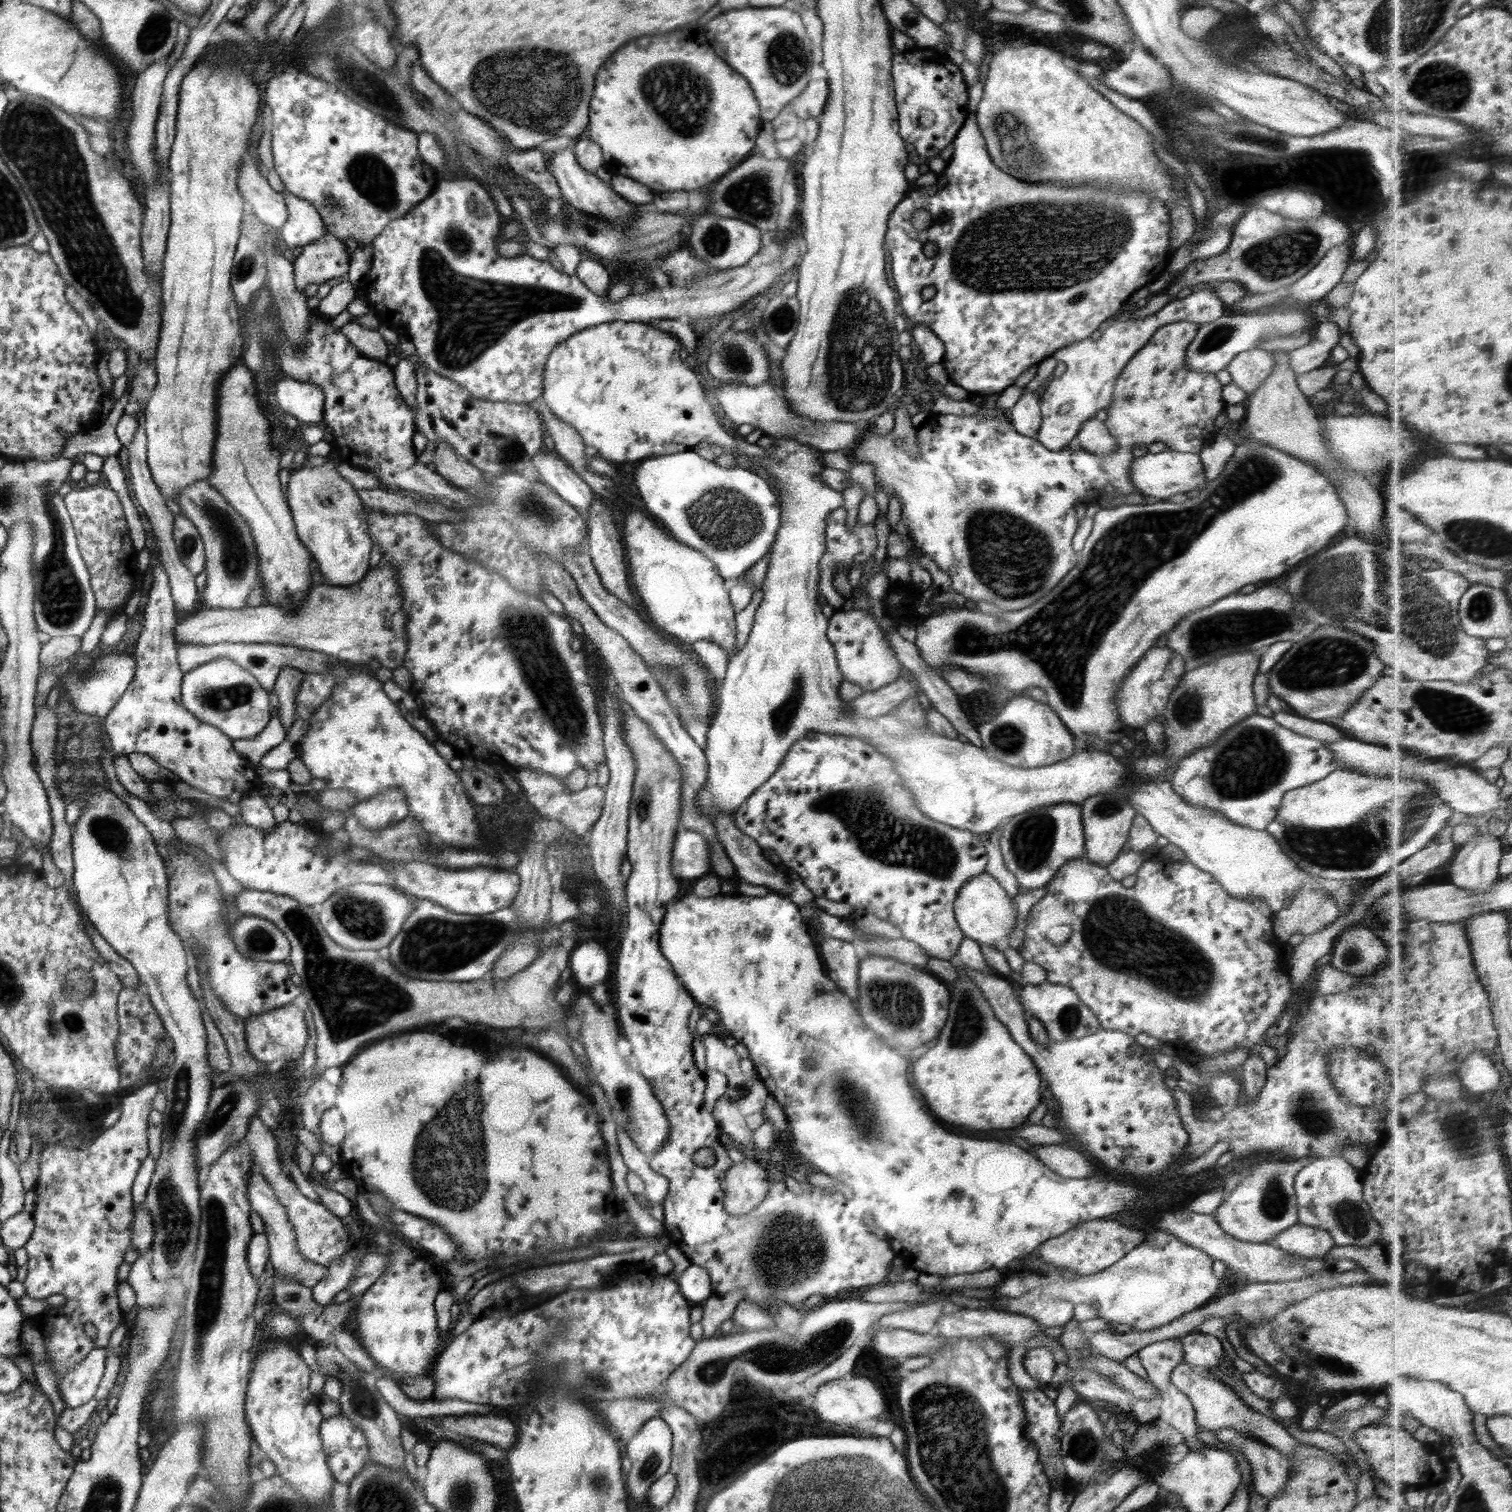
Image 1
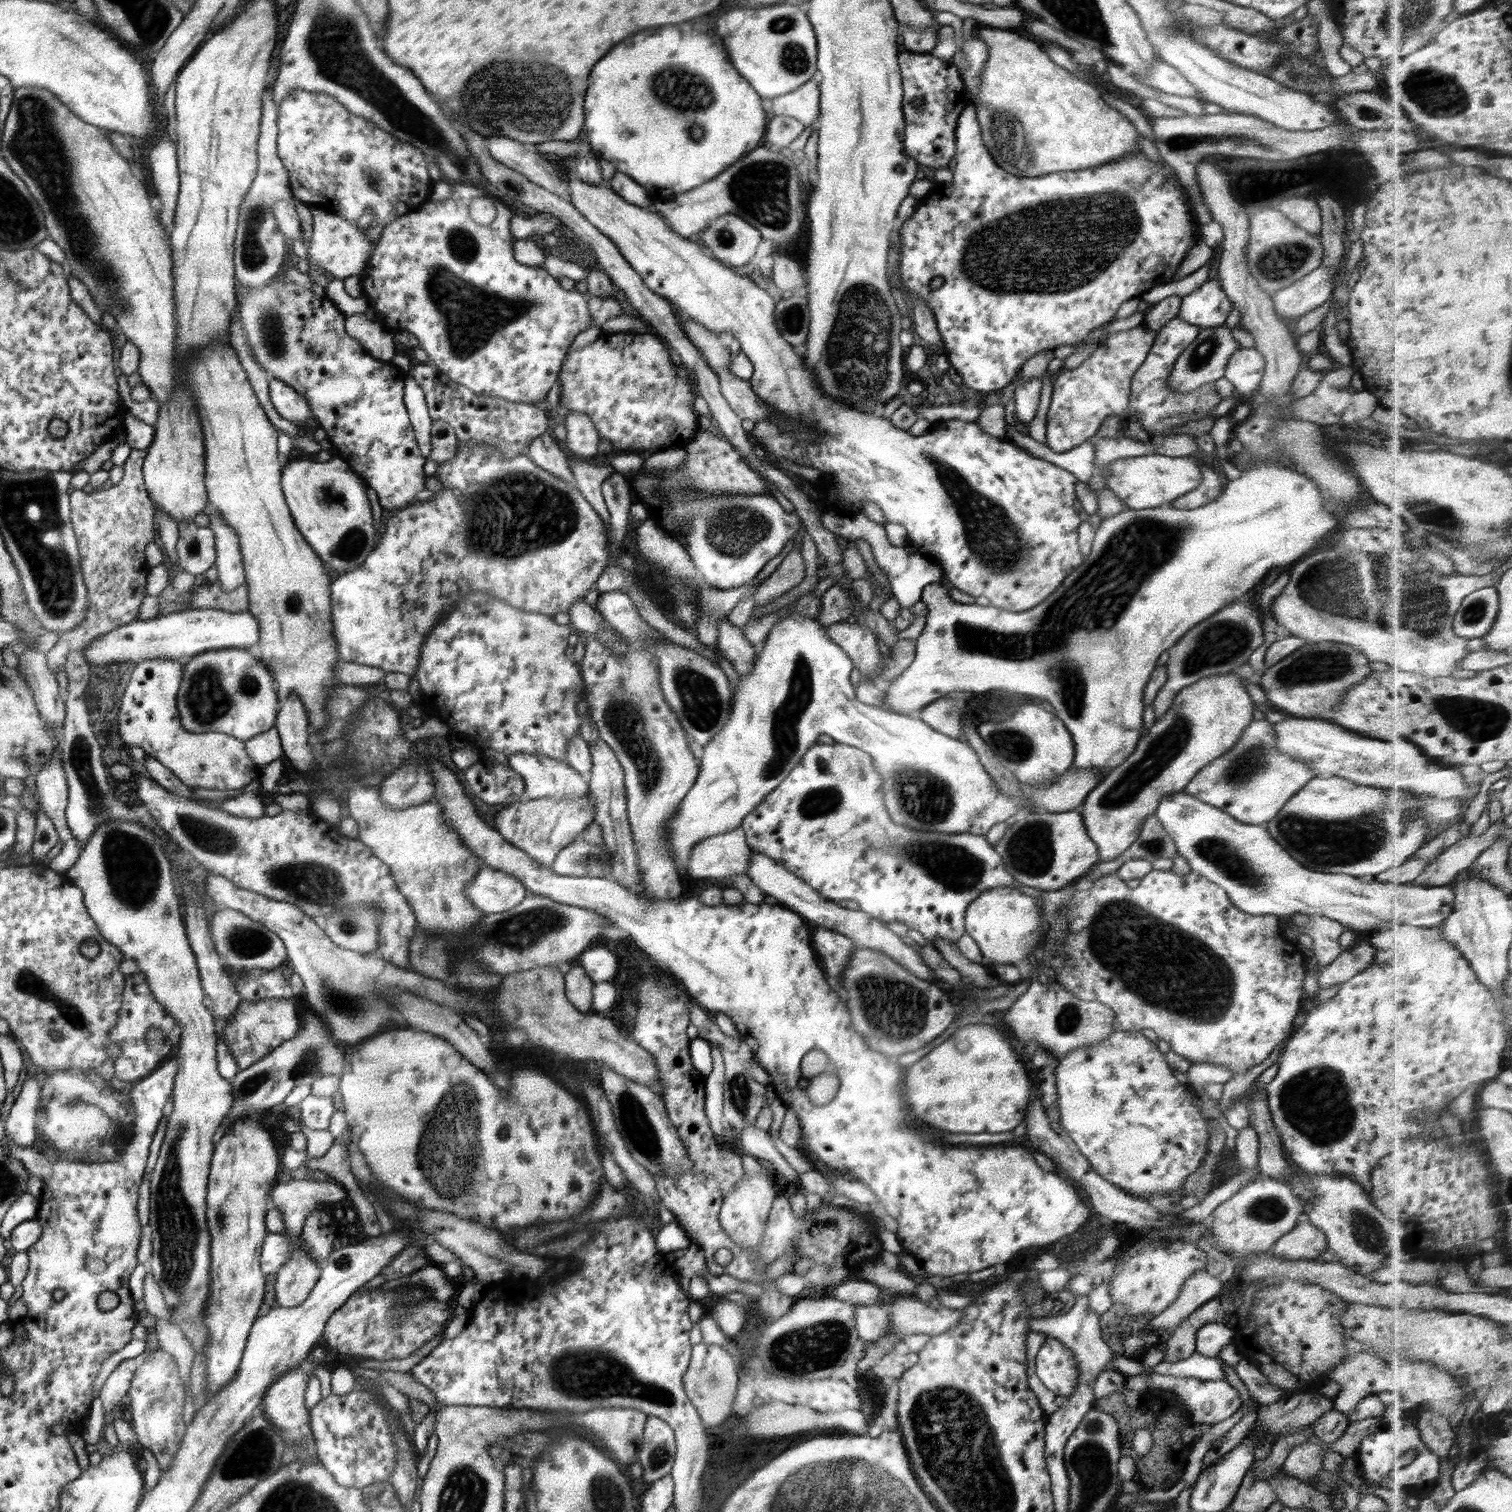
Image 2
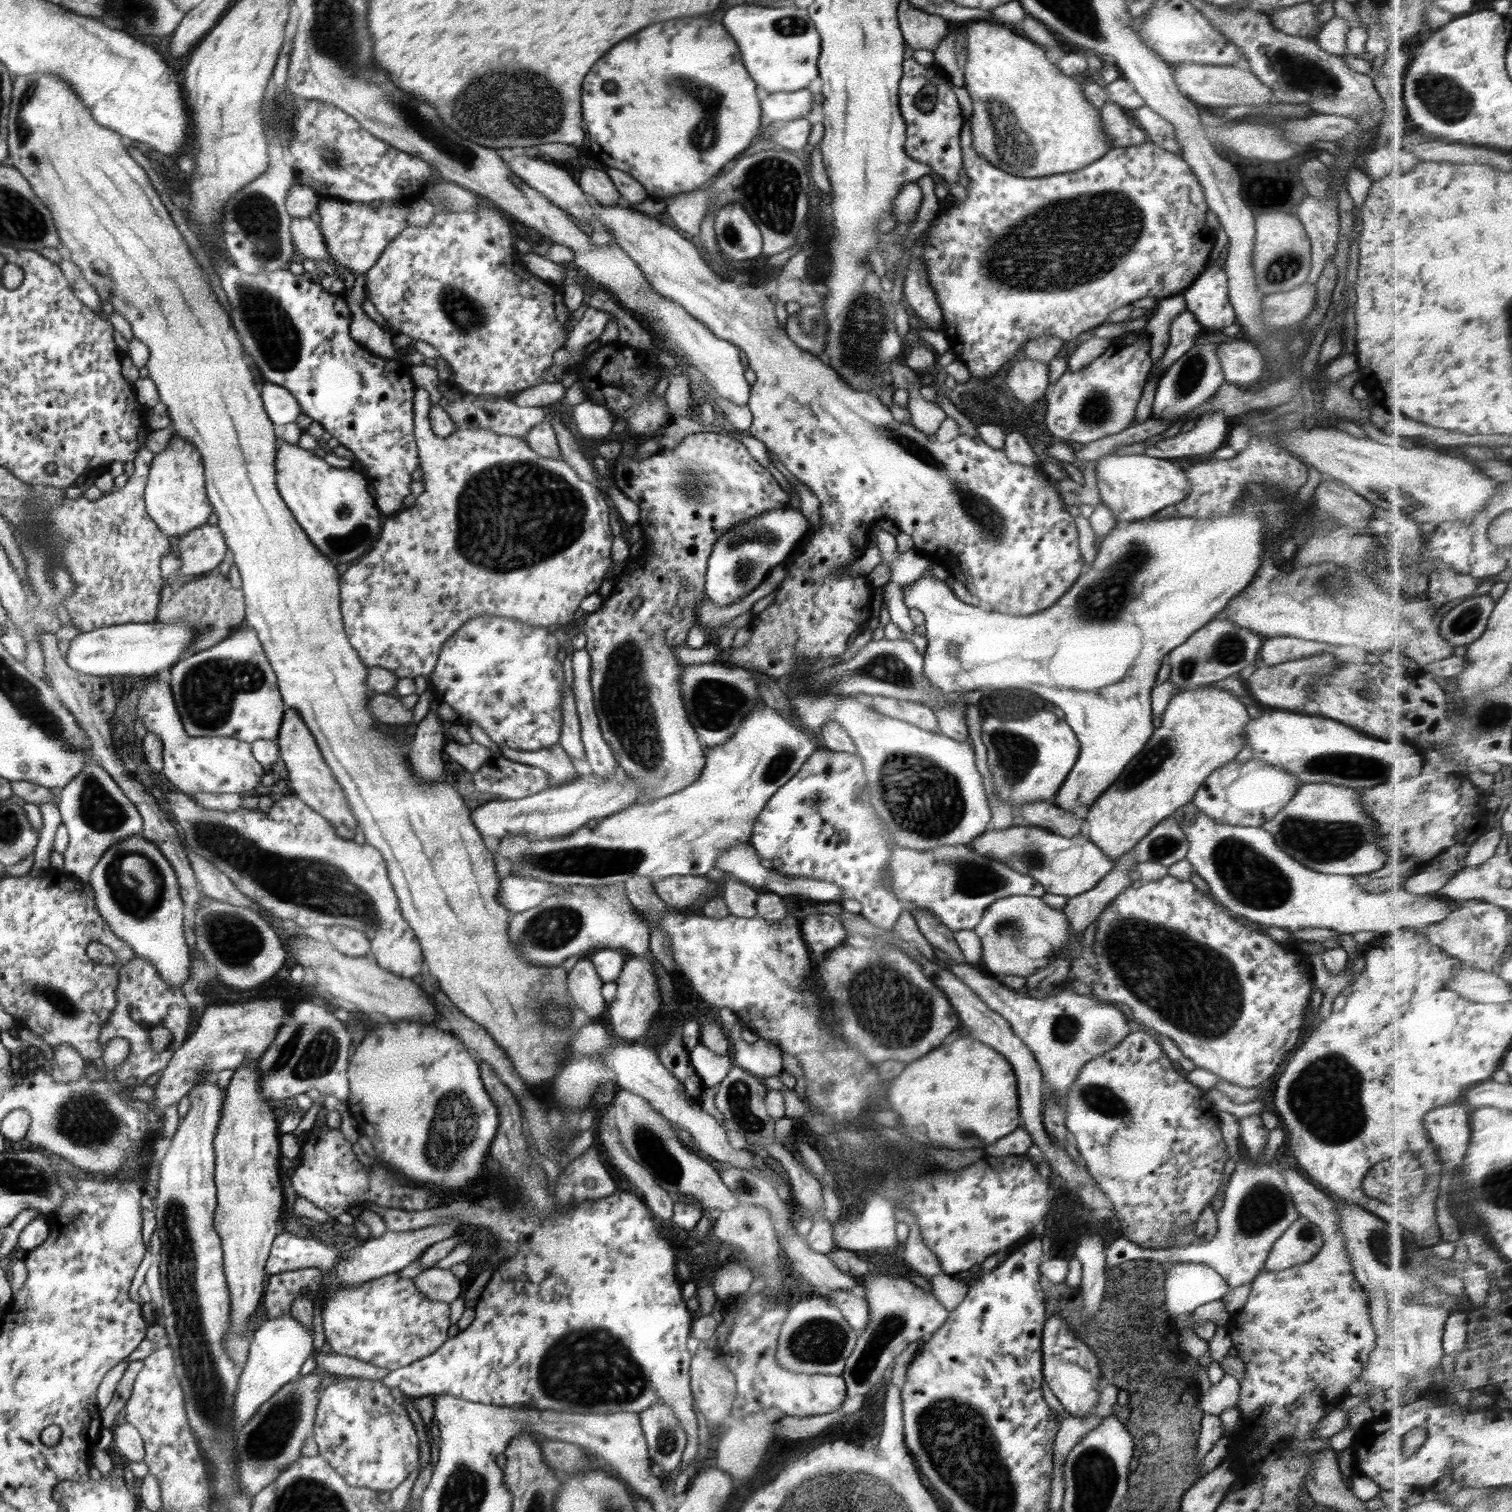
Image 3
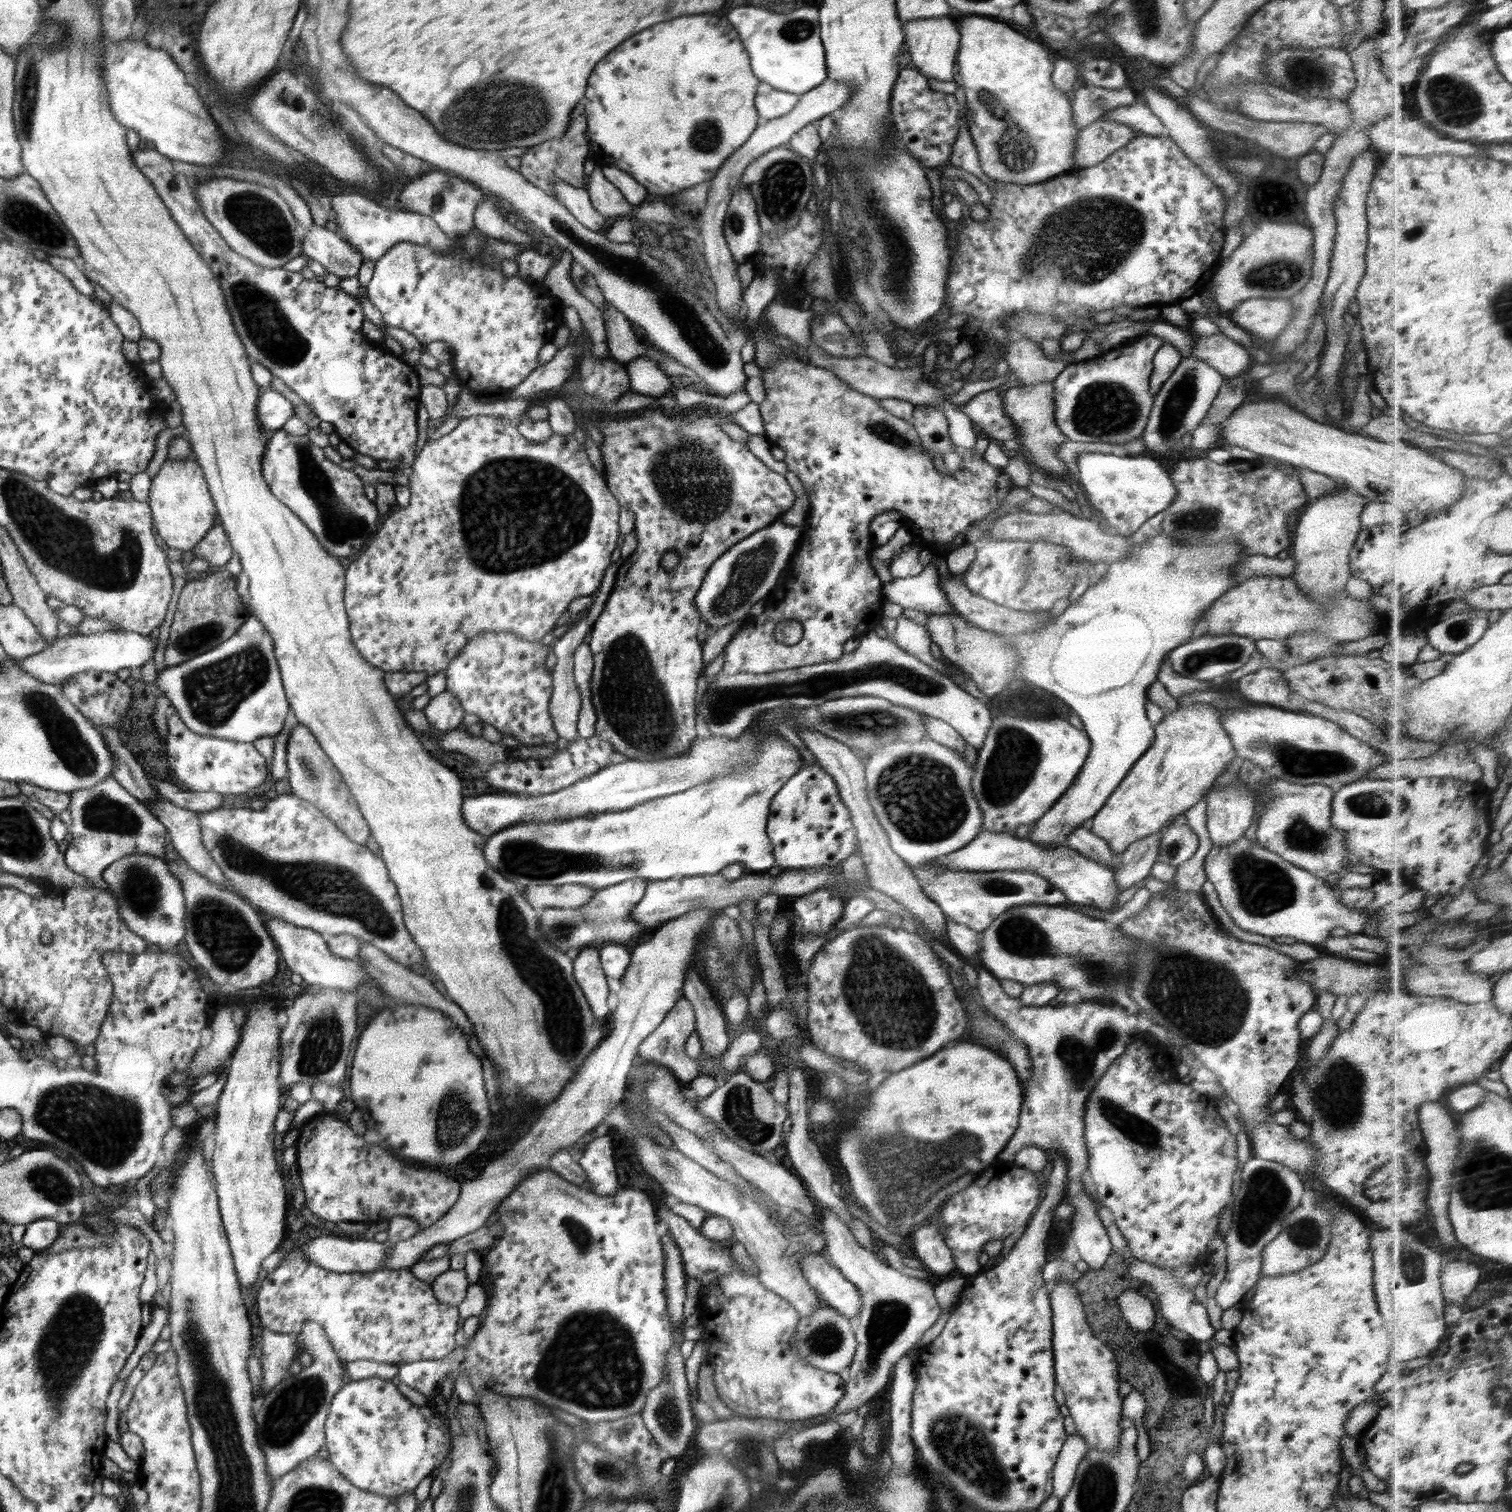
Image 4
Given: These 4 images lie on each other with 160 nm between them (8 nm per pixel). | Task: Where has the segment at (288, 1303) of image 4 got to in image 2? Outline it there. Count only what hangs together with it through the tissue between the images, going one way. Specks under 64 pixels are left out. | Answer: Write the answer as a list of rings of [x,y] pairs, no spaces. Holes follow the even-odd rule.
[[[387,1288],[358,1289],[344,1304],[332,1313],[323,1331],[328,1348],[338,1354],[363,1356],[374,1360],[408,1358],[419,1348],[426,1346],[454,1317],[453,1306],[434,1299],[406,1305],[395,1311],[397,1294]]]

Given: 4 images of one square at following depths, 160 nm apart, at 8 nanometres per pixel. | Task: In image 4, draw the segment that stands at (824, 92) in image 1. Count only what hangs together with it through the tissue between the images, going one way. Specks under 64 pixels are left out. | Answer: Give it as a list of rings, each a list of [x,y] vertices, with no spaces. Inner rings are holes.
[[[761,82],[757,86],[755,98],[757,113],[766,120],[788,114],[799,101],[799,98],[799,94],[779,91],[769,84]]]

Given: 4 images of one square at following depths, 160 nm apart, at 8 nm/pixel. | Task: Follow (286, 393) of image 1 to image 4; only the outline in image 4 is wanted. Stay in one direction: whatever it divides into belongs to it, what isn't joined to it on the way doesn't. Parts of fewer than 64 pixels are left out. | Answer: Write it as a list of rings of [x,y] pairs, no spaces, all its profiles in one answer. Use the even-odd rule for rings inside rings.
[[[271,387],[262,389],[257,402],[257,417],[264,430],[273,433],[282,429],[294,414],[294,406],[281,393]]]

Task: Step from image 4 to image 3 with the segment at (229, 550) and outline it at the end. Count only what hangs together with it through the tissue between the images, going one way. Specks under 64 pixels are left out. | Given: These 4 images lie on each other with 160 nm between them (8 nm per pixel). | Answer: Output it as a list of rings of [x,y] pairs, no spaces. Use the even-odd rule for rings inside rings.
[[[206,523],[191,530],[178,541],[182,566],[171,578],[163,578],[163,588],[171,586],[179,576],[216,569],[224,560],[227,549],[224,535],[216,525]]]

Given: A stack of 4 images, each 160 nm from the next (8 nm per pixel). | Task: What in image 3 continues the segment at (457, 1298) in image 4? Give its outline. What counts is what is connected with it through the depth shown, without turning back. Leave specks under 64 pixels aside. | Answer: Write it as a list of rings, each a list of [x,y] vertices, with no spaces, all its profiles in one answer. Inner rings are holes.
[[[427,1268],[419,1275],[412,1278],[416,1288],[426,1297],[433,1301],[452,1304],[458,1296],[464,1294],[462,1280],[452,1274],[450,1270],[442,1268]]]

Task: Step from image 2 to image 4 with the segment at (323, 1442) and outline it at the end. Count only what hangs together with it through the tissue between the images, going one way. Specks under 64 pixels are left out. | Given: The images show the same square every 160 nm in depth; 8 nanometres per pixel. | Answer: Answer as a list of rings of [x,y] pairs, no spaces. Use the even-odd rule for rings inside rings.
[[[383,1378],[347,1380],[334,1394],[325,1422],[325,1445],[332,1464],[360,1490],[379,1495],[400,1496],[414,1491],[427,1476],[441,1473],[440,1464],[449,1454],[450,1430],[433,1405],[414,1406],[398,1391],[396,1385]]]

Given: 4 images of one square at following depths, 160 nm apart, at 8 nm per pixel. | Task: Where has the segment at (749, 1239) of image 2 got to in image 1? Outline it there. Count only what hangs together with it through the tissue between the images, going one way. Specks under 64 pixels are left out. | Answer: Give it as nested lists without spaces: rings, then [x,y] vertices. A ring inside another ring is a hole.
[[[750,1160],[733,1162],[725,1174],[723,1205],[731,1216],[744,1216],[770,1193],[766,1169]]]

